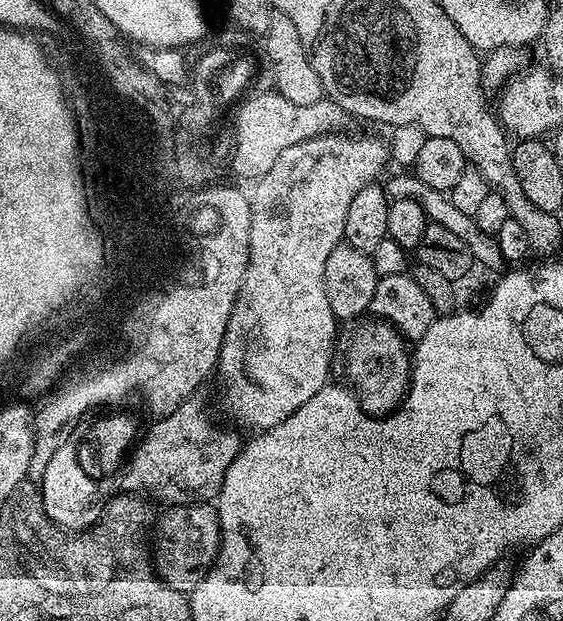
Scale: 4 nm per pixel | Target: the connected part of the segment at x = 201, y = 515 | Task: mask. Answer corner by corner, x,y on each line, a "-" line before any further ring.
208,503
180,504
161,519
160,526
159,521
155,526
154,569
167,585
174,587
174,591
191,595
220,556
220,515

